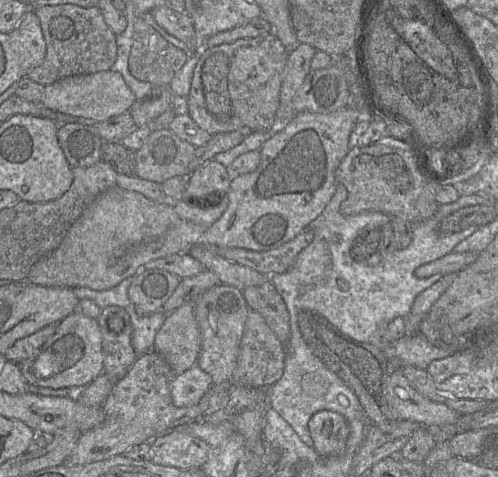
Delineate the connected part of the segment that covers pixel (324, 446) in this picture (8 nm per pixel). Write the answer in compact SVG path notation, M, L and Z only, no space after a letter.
M321 410L313 414L308 423L312 447L321 458L343 454L349 435L349 424L345 417L332 410Z

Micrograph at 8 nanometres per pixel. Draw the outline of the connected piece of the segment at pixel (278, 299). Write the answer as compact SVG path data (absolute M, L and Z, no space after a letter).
M269 280L242 290L250 309L257 311L286 347L290 339L290 317L282 297Z

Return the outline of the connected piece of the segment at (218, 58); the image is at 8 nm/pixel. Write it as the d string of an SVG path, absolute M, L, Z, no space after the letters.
M273 33L238 39L231 44L202 46L195 55L197 63L186 98L186 112L202 130L211 136L244 127L252 132L275 131L288 52Z

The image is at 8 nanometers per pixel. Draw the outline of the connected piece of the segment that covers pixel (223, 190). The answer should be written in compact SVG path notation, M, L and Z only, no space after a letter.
M214 159L208 160L186 178L186 189L181 199L202 207L215 204L221 200L222 194L227 194L233 177L234 172L230 168Z

